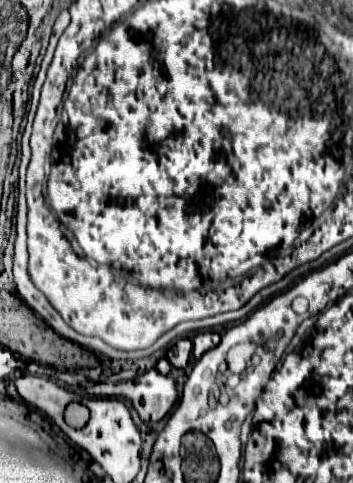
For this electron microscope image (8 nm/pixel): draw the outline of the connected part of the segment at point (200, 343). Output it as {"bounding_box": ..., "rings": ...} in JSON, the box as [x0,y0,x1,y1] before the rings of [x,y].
{"bounding_box":[193,331,221,359],"rings":[[[207,331],[207,333],[197,333],[195,339],[193,339],[193,357],[199,359],[205,351],[213,349],[219,341],[221,341],[221,337],[219,337],[217,333],[211,333],[211,331]]]}

